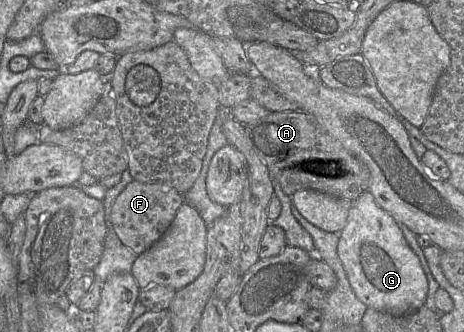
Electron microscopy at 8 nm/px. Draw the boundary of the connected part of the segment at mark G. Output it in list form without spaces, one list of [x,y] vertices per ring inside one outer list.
[[[364,191],[353,201],[347,224],[339,233],[337,252],[355,295],[368,308],[406,315],[426,304],[428,280],[419,258],[407,243],[397,221],[377,204],[369,191]]]

